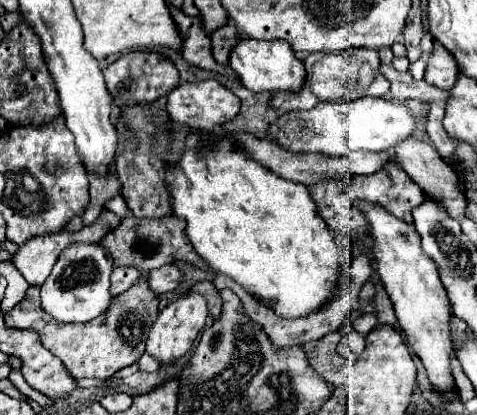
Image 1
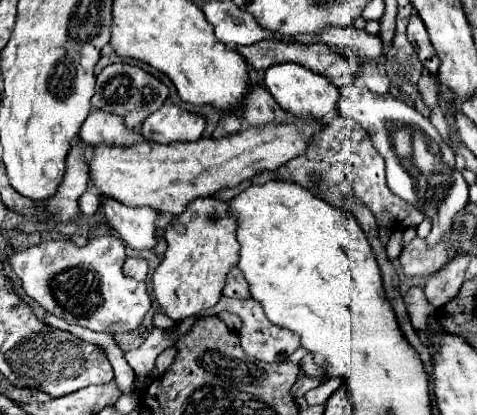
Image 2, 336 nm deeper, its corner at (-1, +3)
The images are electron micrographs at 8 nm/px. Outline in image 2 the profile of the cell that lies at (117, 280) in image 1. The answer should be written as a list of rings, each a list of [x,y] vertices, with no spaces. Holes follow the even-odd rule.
[[[132,257],[124,261],[124,273],[138,279],[138,281],[146,281],[146,273],[148,273],[148,263],[140,257]]]

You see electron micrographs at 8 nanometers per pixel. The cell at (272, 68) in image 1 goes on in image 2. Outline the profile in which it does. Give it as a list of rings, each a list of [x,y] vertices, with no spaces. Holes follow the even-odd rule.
[[[280,63],[268,67],[264,75],[264,85],[270,95],[280,103],[280,107],[288,113],[294,113],[294,117],[298,119],[312,117],[314,121],[322,121],[328,113],[338,109],[338,89],[324,75],[314,73],[296,63]]]

